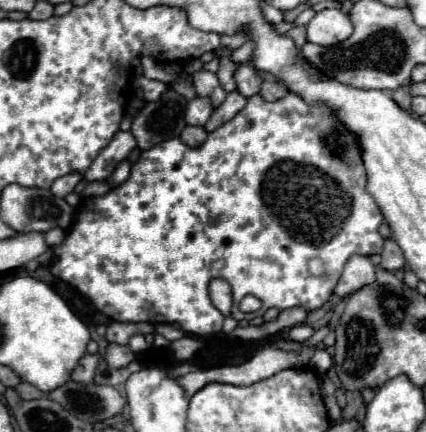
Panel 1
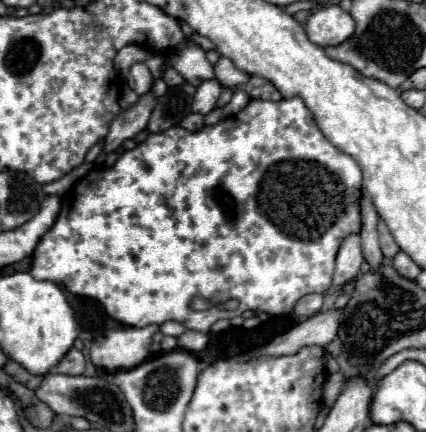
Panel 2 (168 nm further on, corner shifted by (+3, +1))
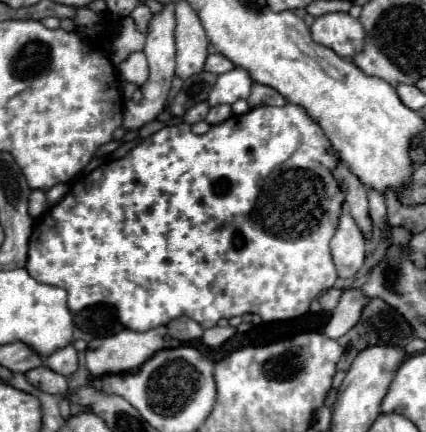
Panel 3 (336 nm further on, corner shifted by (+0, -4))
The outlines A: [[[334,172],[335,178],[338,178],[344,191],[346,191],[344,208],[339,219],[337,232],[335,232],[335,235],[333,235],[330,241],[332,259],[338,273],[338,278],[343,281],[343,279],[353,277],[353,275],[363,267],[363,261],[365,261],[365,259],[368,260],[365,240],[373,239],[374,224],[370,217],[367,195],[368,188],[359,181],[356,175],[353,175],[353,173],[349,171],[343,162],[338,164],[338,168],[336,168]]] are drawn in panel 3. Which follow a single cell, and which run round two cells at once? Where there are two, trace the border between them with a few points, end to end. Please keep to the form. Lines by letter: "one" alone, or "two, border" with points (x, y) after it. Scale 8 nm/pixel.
A: two, border (343, 211), (345, 210), (352, 218), (365, 239)

